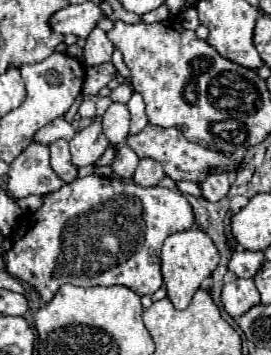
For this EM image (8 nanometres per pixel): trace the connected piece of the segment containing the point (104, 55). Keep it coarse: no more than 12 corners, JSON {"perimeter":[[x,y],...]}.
{"perimeter":[[101,28],[87,38],[83,56],[89,66],[109,62],[115,46]]}

